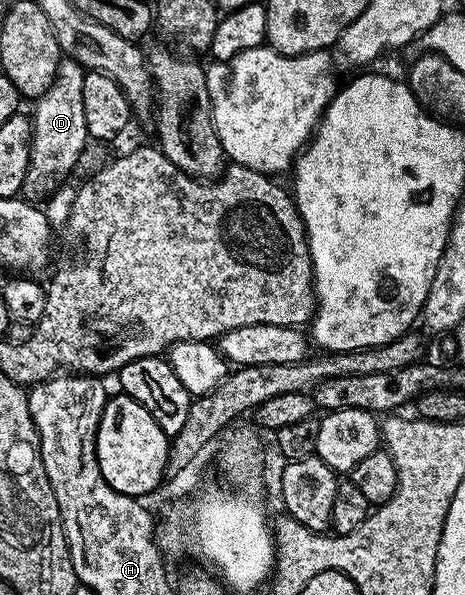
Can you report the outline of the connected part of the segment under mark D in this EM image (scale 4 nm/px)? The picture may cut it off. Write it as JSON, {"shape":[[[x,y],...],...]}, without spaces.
{"shape":[[[60,59],[59,69],[55,75],[53,86],[34,101],[35,113],[30,113],[31,121],[31,161],[23,179],[22,195],[32,202],[43,202],[43,199],[70,174],[79,155],[89,145],[87,127],[85,126],[85,69],[76,60]]]}

